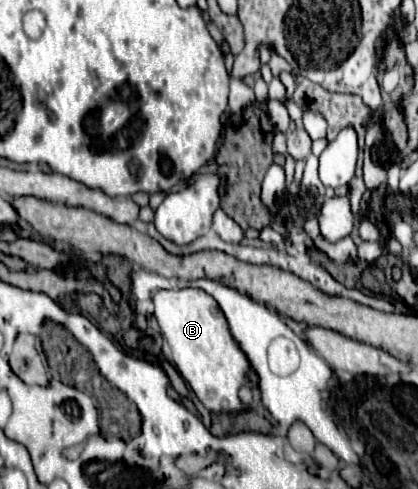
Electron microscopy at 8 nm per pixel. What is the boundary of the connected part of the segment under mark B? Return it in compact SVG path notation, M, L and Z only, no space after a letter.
M199 288L159 290L153 296L155 318L163 336L162 357L174 364L179 374L189 382L195 396L207 410L213 412L239 412L245 410L237 392L245 380L253 386L253 406L259 406L257 378L249 374L247 356L237 348L227 320L213 296Z

